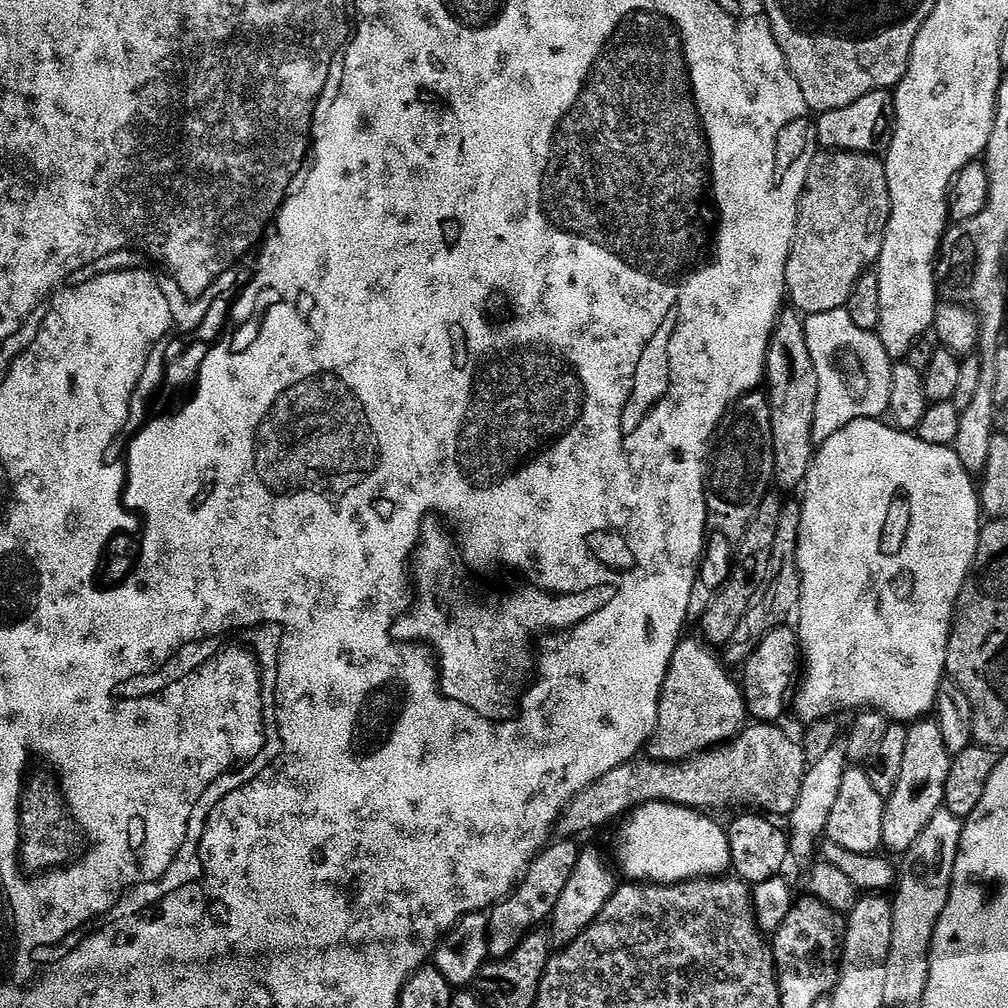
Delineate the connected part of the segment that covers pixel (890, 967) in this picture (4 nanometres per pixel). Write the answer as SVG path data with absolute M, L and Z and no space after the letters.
M941 810L938 814L934 814L930 826L922 830L922 838L918 838L918 842L914 842L914 846L910 846L910 850L903 853L901 860L904 861L899 861L898 883L894 889L896 900L891 901L894 914L894 938L890 942L890 954L886 962L885 1005L912 1004L912 1006L919 1006L922 1002L928 981L928 957L932 955L934 930L938 926L938 918L942 918L948 905L954 862L958 858L963 829L964 824L960 818L947 810Z

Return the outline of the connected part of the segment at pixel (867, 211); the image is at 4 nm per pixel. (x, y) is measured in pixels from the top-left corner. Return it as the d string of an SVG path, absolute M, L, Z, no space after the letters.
M824 150L810 166L808 184L800 200L800 221L792 239L792 253L786 268L787 299L805 317L826 314L826 310L847 308L848 299L861 280L879 261L888 219L892 213L890 186L883 159L876 154Z

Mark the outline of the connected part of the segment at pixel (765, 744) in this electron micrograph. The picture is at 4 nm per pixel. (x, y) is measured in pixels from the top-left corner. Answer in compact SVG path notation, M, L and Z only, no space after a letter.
M759 722L753 723L751 726L745 727L744 731L740 733L736 739L729 741L726 744L714 748L712 751L707 751L703 754L697 755L695 758L685 762L661 762L651 758L637 758L631 764L623 764L618 766L598 780L598 782L591 784L589 788L582 791L568 804L564 809L563 816L558 821L558 832L564 838L581 838L587 832L596 832L599 828L604 828L607 824L612 824L616 819L619 821L621 818L627 817L629 813L637 808L641 808L643 804L653 804L655 800L663 804L677 804L683 808L695 808L697 810L712 810L708 808L724 808L727 804L753 804L753 809L759 810L761 813L767 814L772 818L780 818L776 816L784 816L784 818L791 817L794 806L798 802L798 798L802 794L802 786L804 785L804 776L808 773L810 767L809 757L804 757L804 748L792 736L787 736L786 733L780 729L776 724L761 724Z

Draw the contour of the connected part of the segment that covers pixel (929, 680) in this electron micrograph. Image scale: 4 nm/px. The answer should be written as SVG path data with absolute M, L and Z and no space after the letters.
M880 418L855 420L850 422L850 426L838 430L838 434L830 434L830 438L826 438L826 442L817 447L813 466L808 471L808 479L802 489L802 522L800 537L796 543L796 565L800 571L802 590L798 613L802 679L794 696L794 712L796 708L797 714L808 724L814 723L815 720L824 720L843 708L880 712L892 722L922 720L935 709L936 695L940 685L946 680L948 671L946 654L948 639L952 633L952 617L956 614L960 591L968 581L968 573L972 571L980 545L982 509L978 488L973 477L962 466L962 462L958 462L955 450L950 446L930 446L930 442L922 442L919 436L911 431L900 431L891 423L883 424L884 422Z

